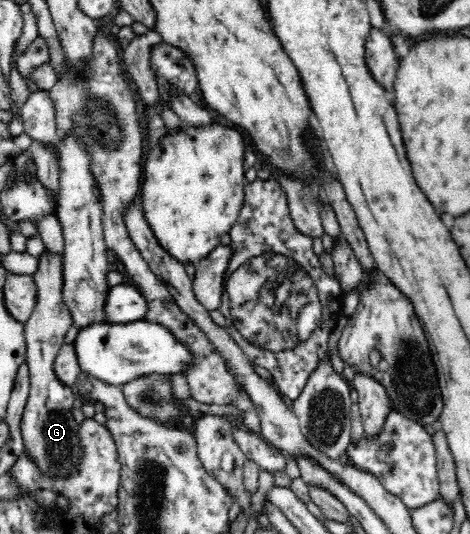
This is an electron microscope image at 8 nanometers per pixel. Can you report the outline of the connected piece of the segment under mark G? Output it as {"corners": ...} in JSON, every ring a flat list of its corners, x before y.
{"corners":[[46,251,38,260,39,269,34,275,37,301,31,317,24,323,27,346,26,362,29,366,31,389,19,428,24,444,23,455,27,456,30,461,37,465,37,468,46,479,56,479,57,481,57,479,65,479,65,477,73,475,77,471,77,467,81,467,82,455,85,454,83,446,81,446,81,440,79,440,81,425,74,419,73,404,77,397,72,388,57,380,55,370,53,370,53,363,55,363,55,357,63,345,63,339,65,339,69,327,75,325,75,323,72,320,70,309,62,298,63,260,61,256,52,255]]}

